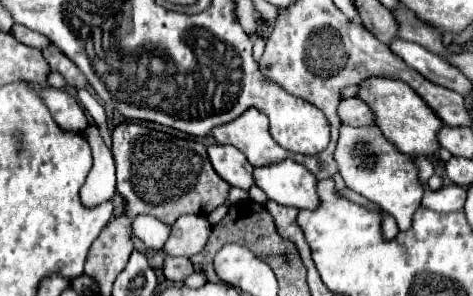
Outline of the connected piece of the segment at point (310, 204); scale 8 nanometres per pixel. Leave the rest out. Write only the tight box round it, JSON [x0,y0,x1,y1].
[254,159,316,209]

